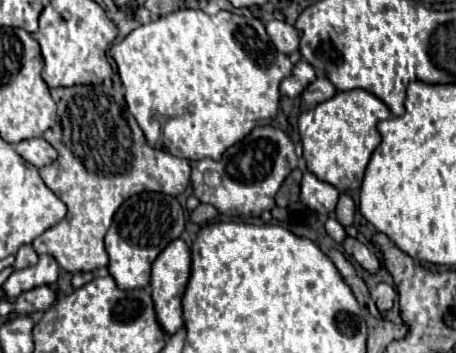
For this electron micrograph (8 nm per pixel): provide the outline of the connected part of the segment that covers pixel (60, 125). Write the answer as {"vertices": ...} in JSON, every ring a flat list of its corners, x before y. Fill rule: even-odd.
{"vertices":[[106,86,54,88,52,98,58,106,56,126,44,132,44,140,58,150,58,158,50,166,40,168,40,176,44,184,68,206,68,214,62,222,48,228,42,236,34,240,34,250,38,254,54,256,60,268,64,268,66,272,94,272,98,268,108,266,108,254,104,250,104,236,120,204,128,200,132,194,140,194,146,190,178,196,180,192,186,190,190,182,190,162,184,158,166,154,162,150,150,148,134,116,128,114,124,100,116,98,112,88,106,88]]}

